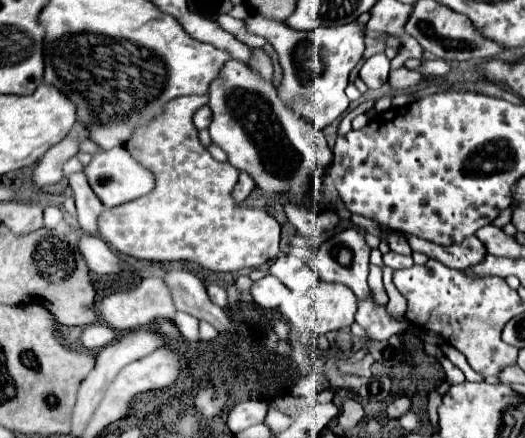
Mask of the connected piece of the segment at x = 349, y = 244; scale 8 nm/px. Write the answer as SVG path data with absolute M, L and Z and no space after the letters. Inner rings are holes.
M349 228L349 230L333 234L327 242L323 242L323 246L315 252L315 256L313 256L311 262L313 262L313 268L319 272L321 280L345 284L345 286L349 286L353 290L353 294L359 300L365 300L365 298L371 296L371 290L367 286L369 254L371 254L371 248L367 246L365 236L357 228Z

